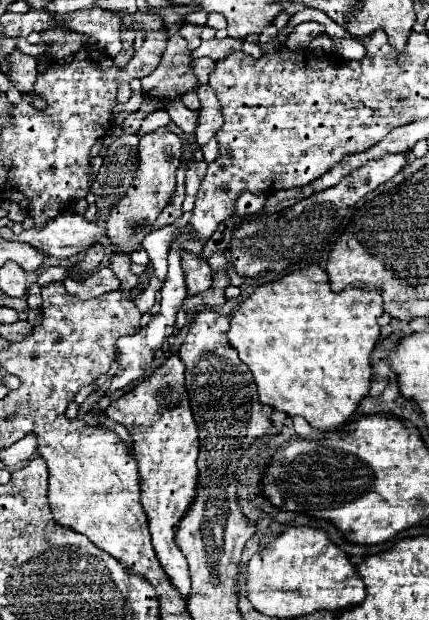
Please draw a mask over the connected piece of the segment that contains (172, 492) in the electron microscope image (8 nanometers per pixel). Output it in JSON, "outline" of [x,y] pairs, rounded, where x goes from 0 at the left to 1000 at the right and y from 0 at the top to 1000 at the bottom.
{"outline":[[[413,574],[389,577],[380,590],[371,590],[319,626],[263,645],[259,655],[245,661],[245,668],[259,677],[287,684],[310,706],[315,716],[310,735],[324,748],[324,771],[329,771],[329,813],[347,835],[357,884],[408,948],[427,958],[427,965],[436,965],[445,952],[445,935],[436,923],[436,906],[422,887],[408,881],[408,855],[422,832],[436,826],[441,813],[455,803],[455,784],[459,784],[455,745],[464,729],[464,706],[450,665],[441,655],[441,639],[431,632],[427,600],[431,587]]]}

